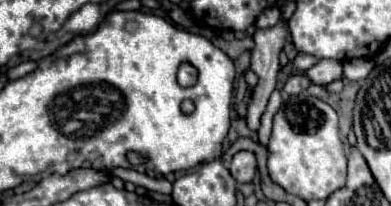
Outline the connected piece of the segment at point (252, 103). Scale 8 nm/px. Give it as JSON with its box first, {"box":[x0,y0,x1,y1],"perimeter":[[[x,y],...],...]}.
{"box":[245,16,287,130],"perimeter":[[[281,16],[279,22],[271,28],[257,28],[253,38],[255,38],[255,48],[251,50],[251,70],[257,74],[259,82],[251,92],[251,100],[247,104],[247,116],[245,122],[249,130],[259,130],[261,126],[261,116],[267,108],[269,96],[275,90],[277,84],[277,72],[279,72],[279,54],[285,46],[287,38],[287,20]]]}

